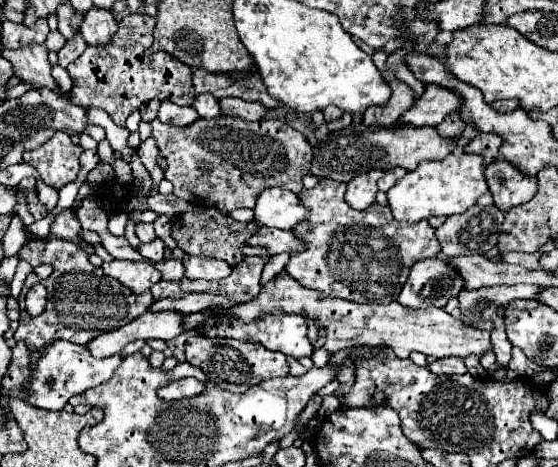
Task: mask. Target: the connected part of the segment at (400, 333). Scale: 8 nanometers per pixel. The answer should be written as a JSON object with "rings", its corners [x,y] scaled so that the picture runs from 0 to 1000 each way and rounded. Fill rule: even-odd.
{"rings":[[[500,585],[482,606],[468,610],[468,627],[453,645],[446,645],[432,657],[421,657],[418,670],[439,687],[450,687],[450,683],[464,679],[468,670],[489,670],[489,675],[529,670],[547,683],[557,683],[586,709],[579,747],[586,747],[590,756],[600,756],[608,747],[633,747],[643,739],[697,743],[719,769],[729,769],[733,756],[740,756],[740,752],[751,752],[751,756],[758,756],[765,764],[780,764],[780,769],[794,769],[794,764],[808,764],[808,760],[815,760],[815,764],[858,760],[862,764],[869,752],[880,752],[873,709],[837,700],[823,683],[797,670],[794,662],[783,662],[783,657],[729,662],[729,657],[715,653],[711,645],[701,645],[697,653],[643,653],[633,645],[597,640],[597,636],[572,640],[568,623],[539,615],[514,585]]]}

